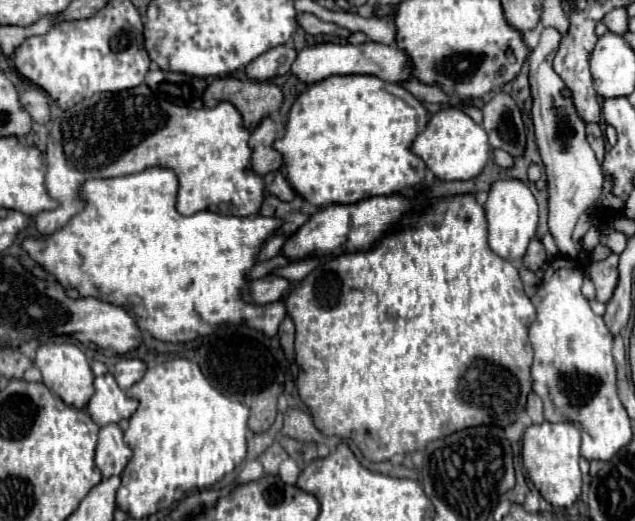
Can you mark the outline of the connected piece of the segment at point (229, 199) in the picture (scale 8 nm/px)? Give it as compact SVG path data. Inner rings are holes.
M140 85L120 93L96 93L84 103L66 109L60 117L54 119L50 127L48 149L46 149L46 159L48 159L46 189L56 201L60 201L60 207L36 215L38 235L40 239L46 239L48 235L62 229L74 215L78 215L84 209L86 203L80 199L80 189L84 181L130 175L136 171L144 171L148 167L174 169L174 173L180 179L178 211L182 215L194 215L198 211L212 211L220 215L256 215L264 201L264 181L260 175L252 171L252 163L250 163L252 151L248 139L250 139L250 131L244 127L240 111L228 101L212 109L180 107L154 97L148 85Z

